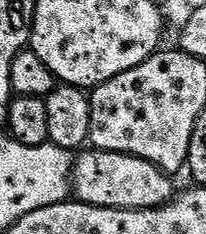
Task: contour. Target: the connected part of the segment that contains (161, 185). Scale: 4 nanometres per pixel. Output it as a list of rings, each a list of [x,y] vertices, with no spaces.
[[[88,149],[75,160],[71,190],[79,202],[89,203],[95,207],[141,211],[161,207],[173,198],[172,179],[171,174],[159,171],[153,163],[145,159],[113,151]]]

